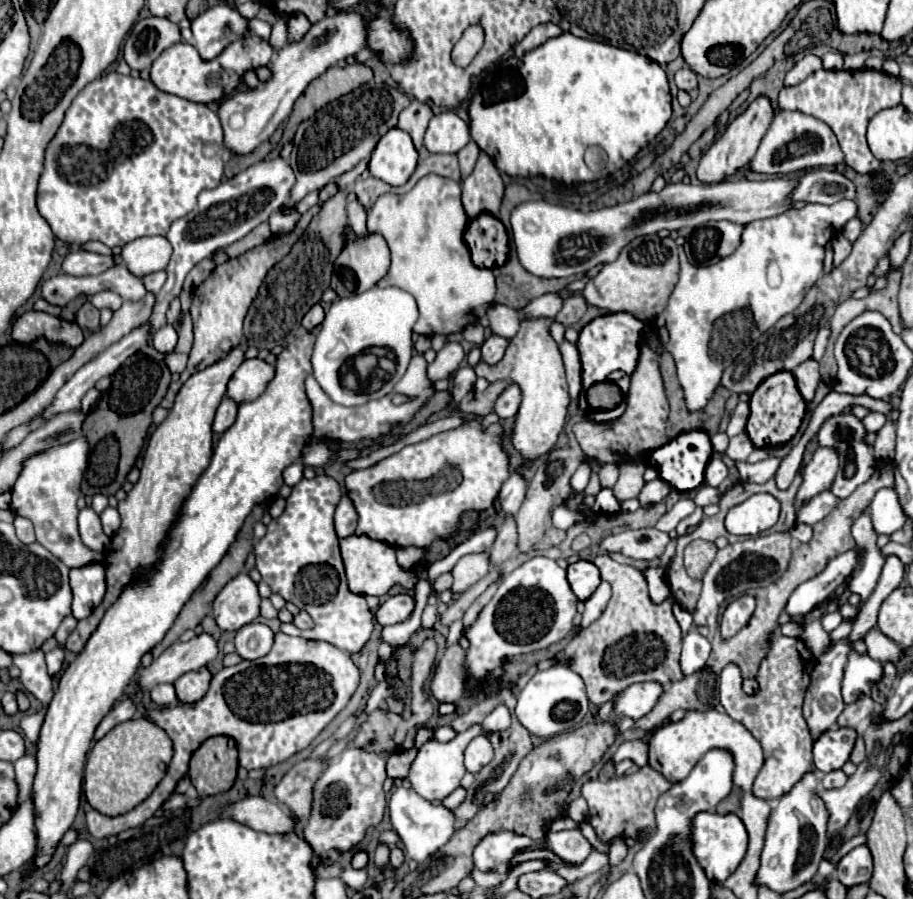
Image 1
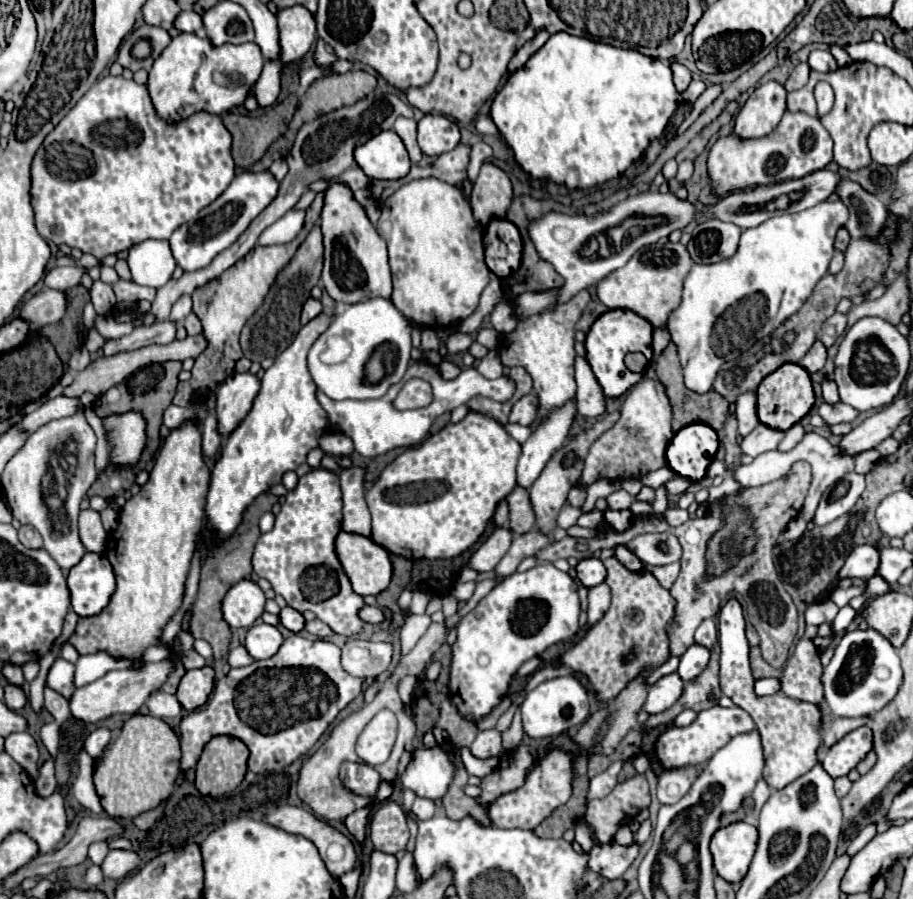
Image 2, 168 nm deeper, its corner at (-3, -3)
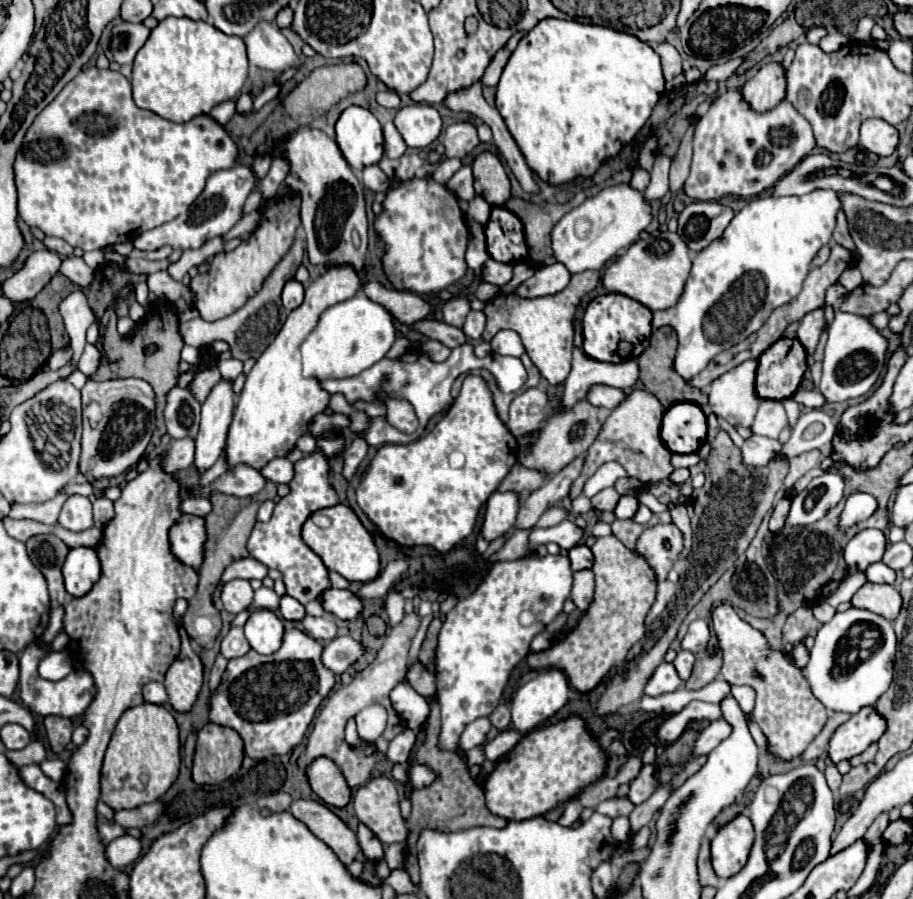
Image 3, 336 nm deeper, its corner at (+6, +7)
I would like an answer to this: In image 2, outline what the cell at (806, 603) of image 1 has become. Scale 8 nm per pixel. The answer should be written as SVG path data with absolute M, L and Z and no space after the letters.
M856 546L846 558L844 566L838 572L838 580L842 578L870 578L878 568L878 550L874 546Z

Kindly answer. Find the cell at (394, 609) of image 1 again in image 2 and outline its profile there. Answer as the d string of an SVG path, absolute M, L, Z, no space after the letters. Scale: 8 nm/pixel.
M364 606L362 608L362 620L372 622L372 624L380 624L380 622L384 622L384 612L378 606Z

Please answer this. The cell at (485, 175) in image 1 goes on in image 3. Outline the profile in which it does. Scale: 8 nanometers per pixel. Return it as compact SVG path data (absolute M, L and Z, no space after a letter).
M481 152L473 162L475 192L493 206L503 206L509 200L509 178L501 160L491 152Z

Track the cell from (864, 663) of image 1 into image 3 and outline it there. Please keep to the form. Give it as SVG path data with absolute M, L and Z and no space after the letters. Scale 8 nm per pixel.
M849 608L845 612L837 612L819 628L803 672L815 698L825 708L855 714L863 706L873 706L889 688L895 652L897 638L891 620L863 608Z

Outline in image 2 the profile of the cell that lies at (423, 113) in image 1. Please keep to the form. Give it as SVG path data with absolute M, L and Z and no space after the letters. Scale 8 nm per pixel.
M398 118L398 122L394 122L394 132L402 138L412 164L418 164L422 158L422 150L418 146L416 140L416 132L418 132L418 122L414 118Z

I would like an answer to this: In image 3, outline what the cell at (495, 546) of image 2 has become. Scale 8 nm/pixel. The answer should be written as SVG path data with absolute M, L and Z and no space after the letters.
M495 492L487 500L485 508L485 522L483 522L483 536L491 542L493 538L505 534L509 528L515 526L515 518L521 506L521 498L517 492Z

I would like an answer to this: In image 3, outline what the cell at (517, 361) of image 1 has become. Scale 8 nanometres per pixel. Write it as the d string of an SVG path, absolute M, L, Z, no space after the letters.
M585 270L579 274L571 276L571 282L557 294L551 296L539 296L539 298L521 298L519 294L497 294L493 300L489 300L483 308L483 314L487 316L487 324L483 330L483 340L489 342L499 330L509 328L515 330L523 346L533 360L533 364L541 370L543 378L549 384L561 384L567 374L571 372L571 352L573 352L573 320L575 320L575 310L581 302L581 298L595 290L599 284L601 276L597 270Z

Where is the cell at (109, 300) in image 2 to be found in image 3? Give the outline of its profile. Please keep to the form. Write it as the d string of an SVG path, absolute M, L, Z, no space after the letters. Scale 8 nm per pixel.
M77 256L63 258L59 272L79 286L89 286L93 280L93 270L83 262L83 258L77 258Z

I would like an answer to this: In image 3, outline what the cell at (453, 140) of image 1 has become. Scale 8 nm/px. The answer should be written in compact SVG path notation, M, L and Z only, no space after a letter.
M427 104L399 108L393 124L409 148L425 148L441 134L441 116L433 106Z

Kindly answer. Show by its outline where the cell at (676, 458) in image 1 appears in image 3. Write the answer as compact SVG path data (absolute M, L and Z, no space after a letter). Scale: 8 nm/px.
M677 402L665 410L661 438L671 452L691 454L701 448L707 436L707 420L699 404Z

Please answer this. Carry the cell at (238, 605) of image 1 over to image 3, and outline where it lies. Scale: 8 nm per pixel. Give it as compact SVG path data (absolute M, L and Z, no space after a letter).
M241 578L227 582L223 586L223 592L221 592L221 602L223 602L225 610L231 614L239 614L239 612L247 610L253 602L251 584L247 580L241 580Z

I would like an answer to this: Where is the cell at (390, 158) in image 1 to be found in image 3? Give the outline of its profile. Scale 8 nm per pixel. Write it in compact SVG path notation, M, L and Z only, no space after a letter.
M345 108L335 124L335 140L347 164L355 170L363 170L383 158L381 124L367 108Z

